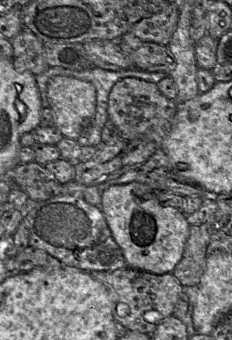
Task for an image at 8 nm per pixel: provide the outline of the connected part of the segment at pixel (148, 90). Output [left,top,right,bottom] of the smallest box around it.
[108,77,177,149]

